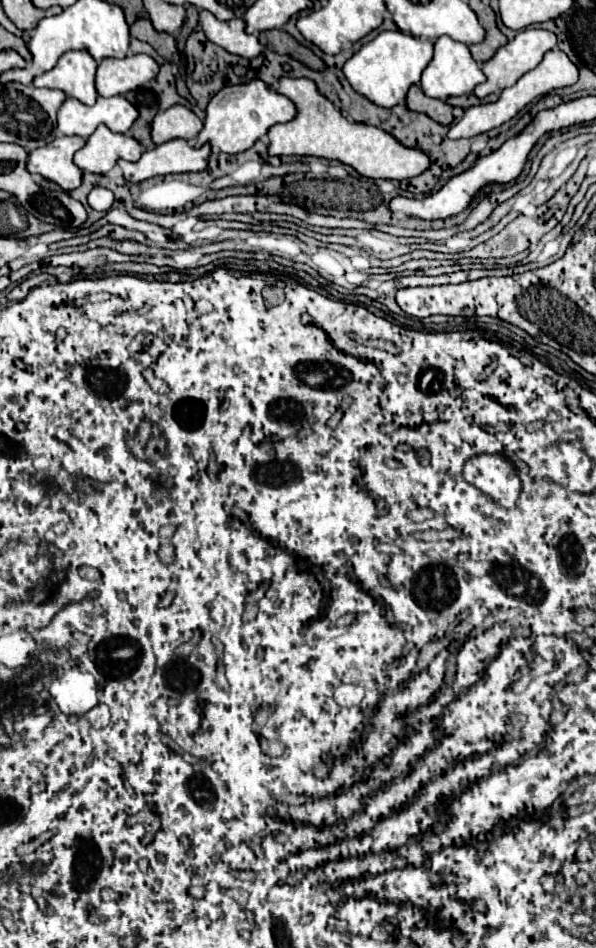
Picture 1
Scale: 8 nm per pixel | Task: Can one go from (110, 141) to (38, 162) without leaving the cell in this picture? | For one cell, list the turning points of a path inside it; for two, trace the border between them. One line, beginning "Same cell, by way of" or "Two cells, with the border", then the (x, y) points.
Two cells, with the border (83, 173), (74, 164), (73, 157), (80, 148), (85, 146), (86, 139)

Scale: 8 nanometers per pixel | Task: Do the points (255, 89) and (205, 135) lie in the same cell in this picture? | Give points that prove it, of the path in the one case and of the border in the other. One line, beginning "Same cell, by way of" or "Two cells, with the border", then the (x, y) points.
Same cell, by way of (230, 115)

